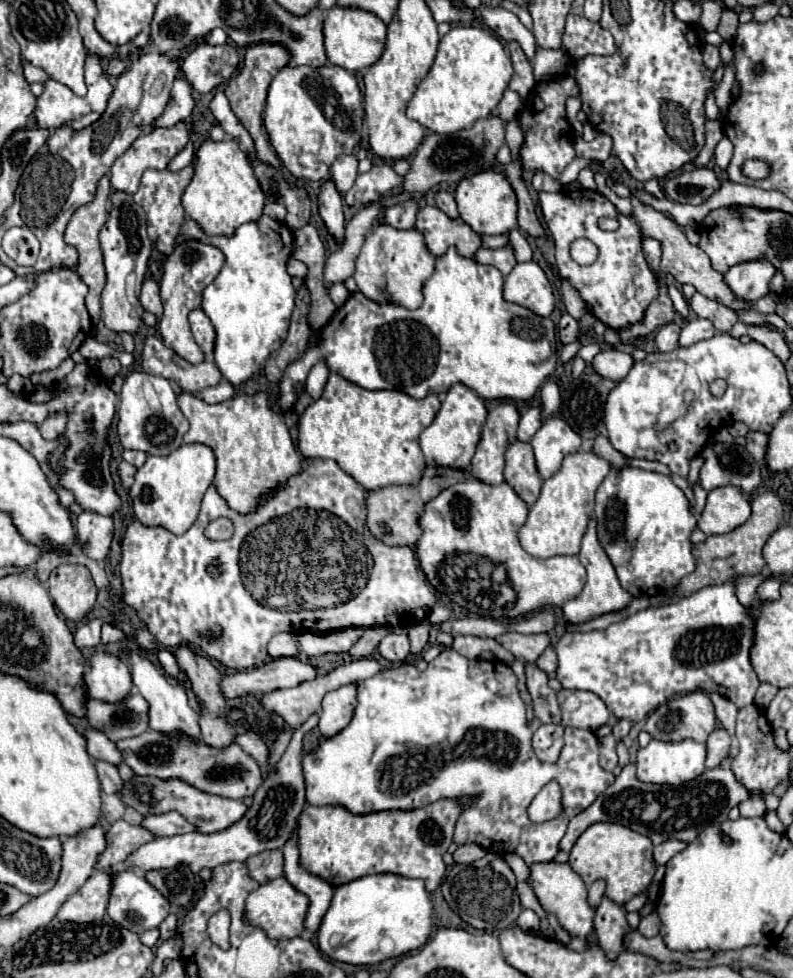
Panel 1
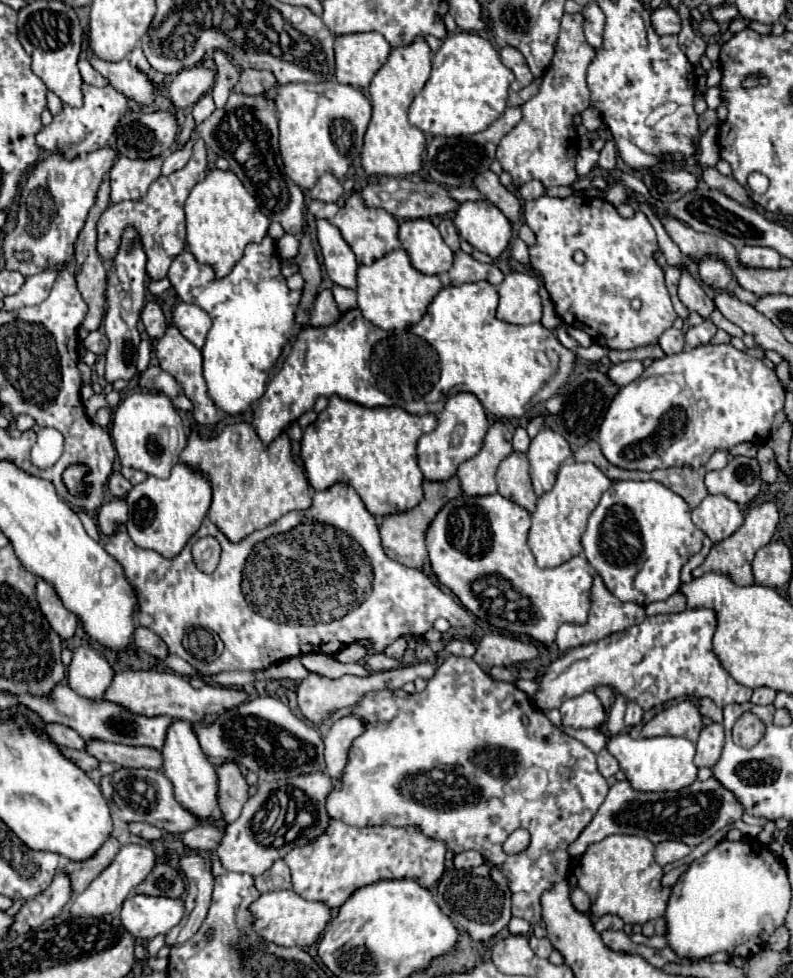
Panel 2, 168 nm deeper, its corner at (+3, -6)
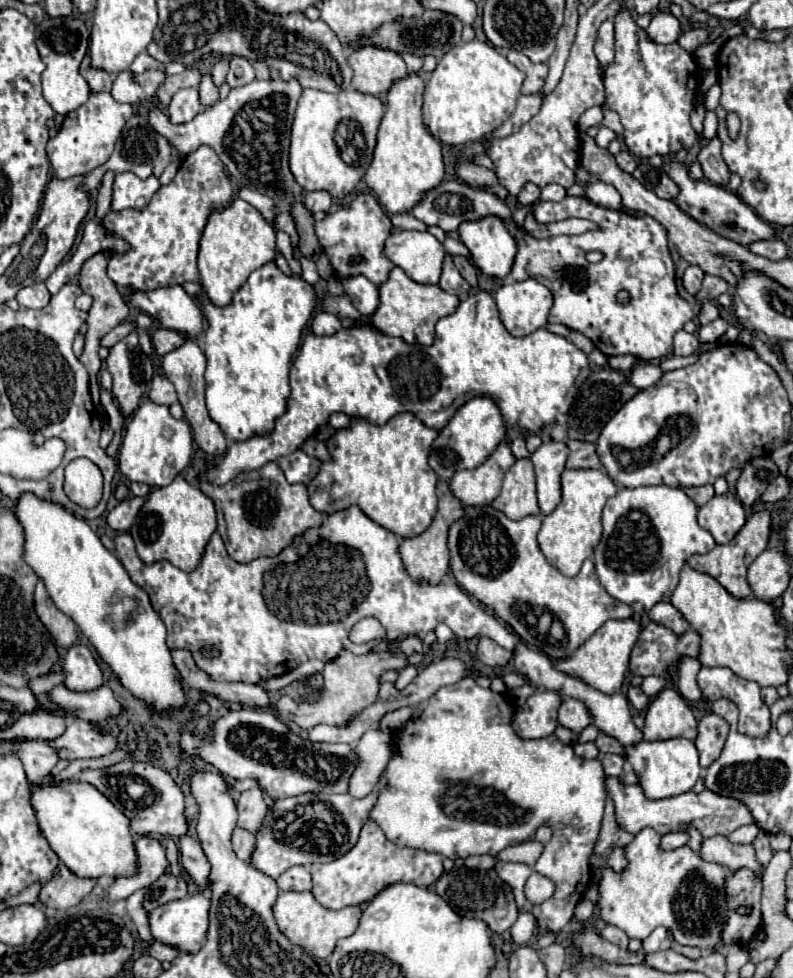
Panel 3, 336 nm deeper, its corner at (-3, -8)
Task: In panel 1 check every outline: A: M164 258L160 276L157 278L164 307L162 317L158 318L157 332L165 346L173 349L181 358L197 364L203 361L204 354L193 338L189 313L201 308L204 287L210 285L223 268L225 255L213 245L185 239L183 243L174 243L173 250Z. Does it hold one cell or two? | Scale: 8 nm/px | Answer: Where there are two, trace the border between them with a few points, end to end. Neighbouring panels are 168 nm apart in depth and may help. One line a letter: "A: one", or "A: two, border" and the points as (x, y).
A: one

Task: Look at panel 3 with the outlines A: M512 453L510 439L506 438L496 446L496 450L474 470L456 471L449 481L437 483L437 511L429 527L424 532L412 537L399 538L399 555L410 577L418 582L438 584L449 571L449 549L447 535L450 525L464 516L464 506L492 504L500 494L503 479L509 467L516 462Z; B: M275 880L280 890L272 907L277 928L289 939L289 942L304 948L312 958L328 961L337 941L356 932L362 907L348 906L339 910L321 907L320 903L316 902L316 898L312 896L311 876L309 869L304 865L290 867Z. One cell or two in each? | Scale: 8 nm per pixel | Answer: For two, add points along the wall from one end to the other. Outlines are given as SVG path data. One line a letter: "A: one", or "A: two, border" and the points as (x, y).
A: two, border (449, 481), (451, 492), (464, 505)
B: two, border (280, 891), (295, 890), (310, 891)

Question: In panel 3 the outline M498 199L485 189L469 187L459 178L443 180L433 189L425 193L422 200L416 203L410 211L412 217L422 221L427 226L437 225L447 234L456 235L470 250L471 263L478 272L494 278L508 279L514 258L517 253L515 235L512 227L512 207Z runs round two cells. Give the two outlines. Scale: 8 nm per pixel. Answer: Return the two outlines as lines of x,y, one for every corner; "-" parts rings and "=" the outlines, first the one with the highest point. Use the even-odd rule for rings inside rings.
456,178
443,180
433,189
429,189
422,200
416,203
407,213
410,213
412,217
416,217
418,221
422,221
427,226
437,225
447,234
456,235
458,227
463,221
477,221
477,219
490,215
502,218
506,226
512,227
511,215
513,210
512,207
508,208
506,205
508,203
501,201
493,193
489,193
485,189
469,187
466,183
461,182
459,178
=
490,215
477,219
477,221
463,221
459,225
456,237
470,250
471,263
478,272
494,278
508,279
514,258
517,253
517,243
511,227
506,226
504,220
498,216

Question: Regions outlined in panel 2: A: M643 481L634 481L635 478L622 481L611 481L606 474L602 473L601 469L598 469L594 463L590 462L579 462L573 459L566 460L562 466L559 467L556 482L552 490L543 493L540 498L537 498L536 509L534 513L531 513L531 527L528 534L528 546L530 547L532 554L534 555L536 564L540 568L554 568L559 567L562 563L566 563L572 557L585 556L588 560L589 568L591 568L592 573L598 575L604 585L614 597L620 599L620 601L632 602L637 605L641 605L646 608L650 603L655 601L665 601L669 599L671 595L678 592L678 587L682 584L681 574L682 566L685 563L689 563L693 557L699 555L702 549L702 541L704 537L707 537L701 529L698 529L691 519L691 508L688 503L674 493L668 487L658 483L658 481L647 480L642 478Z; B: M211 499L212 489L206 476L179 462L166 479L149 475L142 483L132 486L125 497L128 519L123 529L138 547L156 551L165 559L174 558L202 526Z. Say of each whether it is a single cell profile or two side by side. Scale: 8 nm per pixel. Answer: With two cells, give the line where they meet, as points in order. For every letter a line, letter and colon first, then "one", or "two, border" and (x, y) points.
A: two, border (613, 482), (601, 495), (587, 518), (585, 530), (580, 540), (582, 554)
B: one

